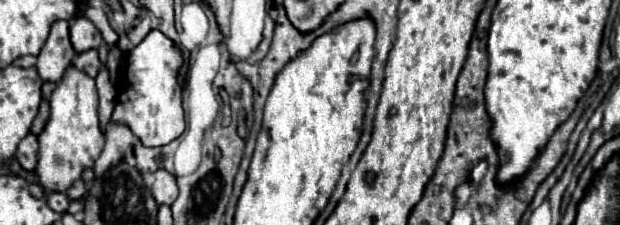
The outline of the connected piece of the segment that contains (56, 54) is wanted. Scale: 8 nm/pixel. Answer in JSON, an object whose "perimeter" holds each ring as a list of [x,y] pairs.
{"perimeter":[[[59,20],[53,22],[49,38],[43,44],[43,50],[37,56],[37,72],[43,80],[59,82],[65,74],[65,68],[71,64],[75,50],[69,42],[69,22]]]}

